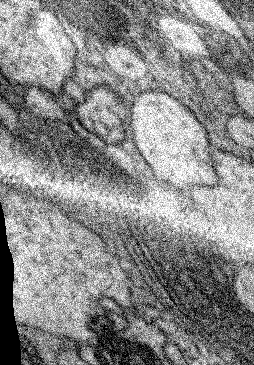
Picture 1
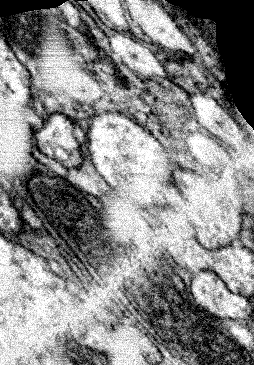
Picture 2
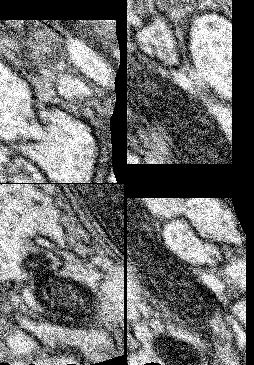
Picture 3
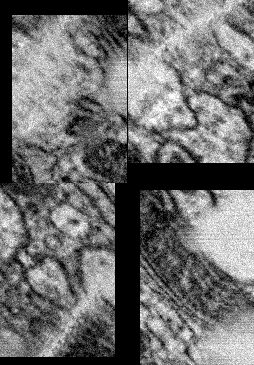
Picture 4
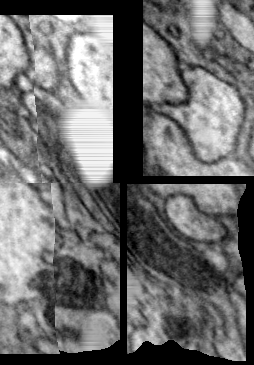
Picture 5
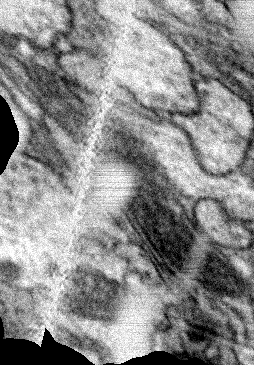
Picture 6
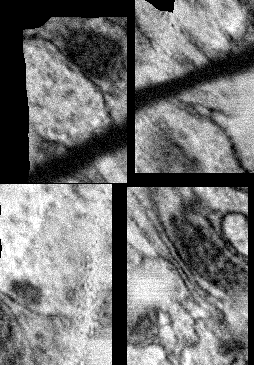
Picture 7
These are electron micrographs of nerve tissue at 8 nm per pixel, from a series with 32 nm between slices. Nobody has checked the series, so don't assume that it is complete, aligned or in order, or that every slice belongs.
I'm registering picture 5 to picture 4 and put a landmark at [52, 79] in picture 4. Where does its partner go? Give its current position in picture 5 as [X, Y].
[17, 232]

